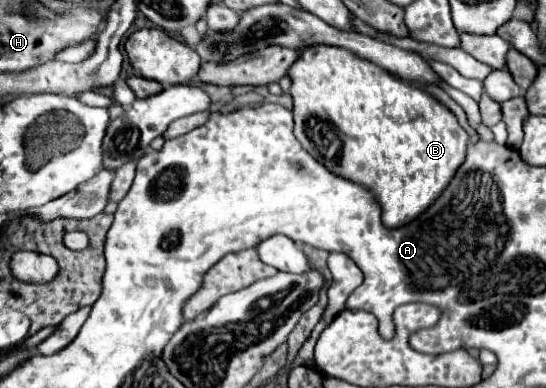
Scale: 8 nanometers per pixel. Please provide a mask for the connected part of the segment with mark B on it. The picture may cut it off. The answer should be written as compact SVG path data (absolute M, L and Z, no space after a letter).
M312 45L312 47L306 47L306 49L300 49L300 59L298 63L294 63L290 69L288 69L288 77L292 79L292 87L290 87L290 95L294 99L294 109L292 109L292 115L294 115L294 135L296 139L304 145L306 151L312 153L312 157L316 157L322 165L326 165L330 171L350 179L350 181L356 181L356 183L362 183L364 187L368 187L376 201L382 205L382 221L386 227L394 229L394 227L402 227L406 225L408 221L416 219L424 209L426 205L430 205L434 201L434 197L438 197L444 187L450 183L450 179L454 177L454 171L462 165L464 157L466 157L466 141L468 141L468 133L460 127L456 115L446 107L442 105L436 97L432 97L430 93L424 91L422 83L416 83L416 81L406 81L402 77L398 77L396 73L390 73L388 69L384 67L378 67L376 63L370 63L368 59L360 59L358 55L354 55L352 51L348 49L342 49L342 47L330 47L330 45Z

